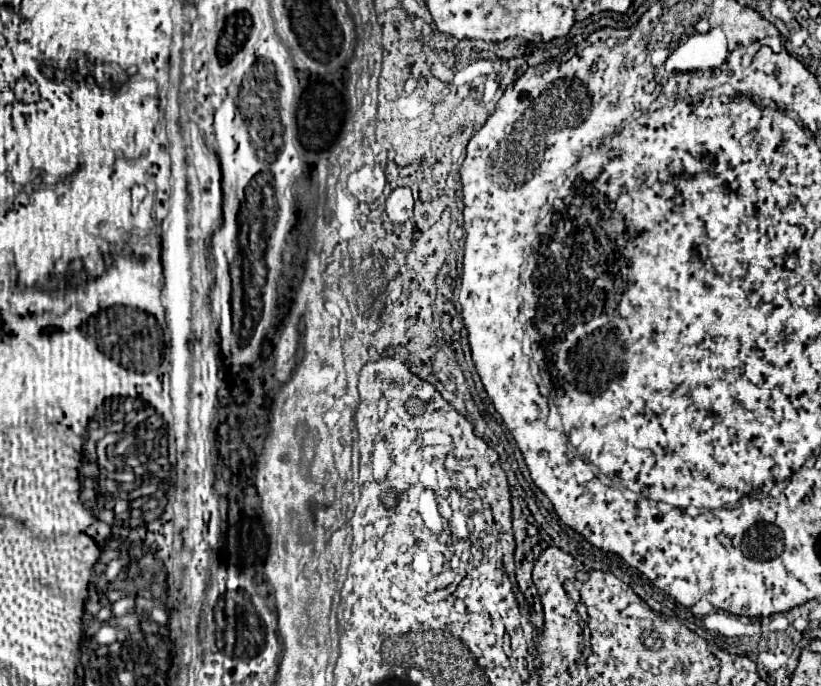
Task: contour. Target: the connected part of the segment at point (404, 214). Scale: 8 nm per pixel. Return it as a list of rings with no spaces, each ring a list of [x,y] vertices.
[[[397,187],[387,197],[387,215],[393,223],[405,223],[413,217],[413,195],[409,187]]]

